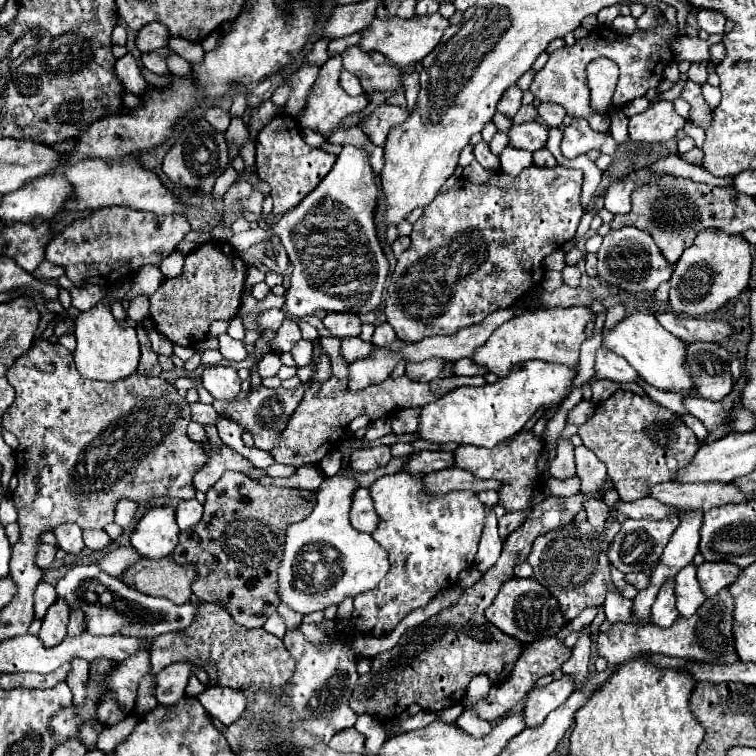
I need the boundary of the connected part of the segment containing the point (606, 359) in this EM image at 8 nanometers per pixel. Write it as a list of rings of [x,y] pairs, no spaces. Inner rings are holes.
[[[601,347],[595,357],[595,375],[597,379],[611,379],[617,383],[637,383],[641,377],[639,373],[619,355],[611,355],[607,347]]]

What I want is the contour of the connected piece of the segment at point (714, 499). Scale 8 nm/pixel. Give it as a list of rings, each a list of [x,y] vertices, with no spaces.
[[[659,483],[649,487],[649,497],[675,509],[711,509],[727,503],[743,503],[745,495],[731,483]]]

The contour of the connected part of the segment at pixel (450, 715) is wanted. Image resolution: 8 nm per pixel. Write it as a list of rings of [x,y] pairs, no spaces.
[[[459,703],[459,705],[453,705],[453,707],[447,707],[447,709],[439,711],[437,717],[439,717],[441,721],[445,721],[445,723],[453,723],[461,713],[463,713],[463,705]]]

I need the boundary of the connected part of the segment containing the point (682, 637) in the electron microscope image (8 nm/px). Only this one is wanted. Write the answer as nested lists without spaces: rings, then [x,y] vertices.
[[[723,587],[717,595],[709,597],[695,615],[691,617],[677,617],[677,621],[667,627],[667,631],[651,625],[625,625],[615,623],[611,631],[601,633],[597,639],[599,655],[605,657],[609,663],[625,663],[627,659],[645,657],[651,653],[663,653],[669,657],[681,657],[691,661],[703,661],[711,665],[731,665],[739,663],[739,655],[735,651],[735,637],[733,637],[733,595],[729,587]]]

